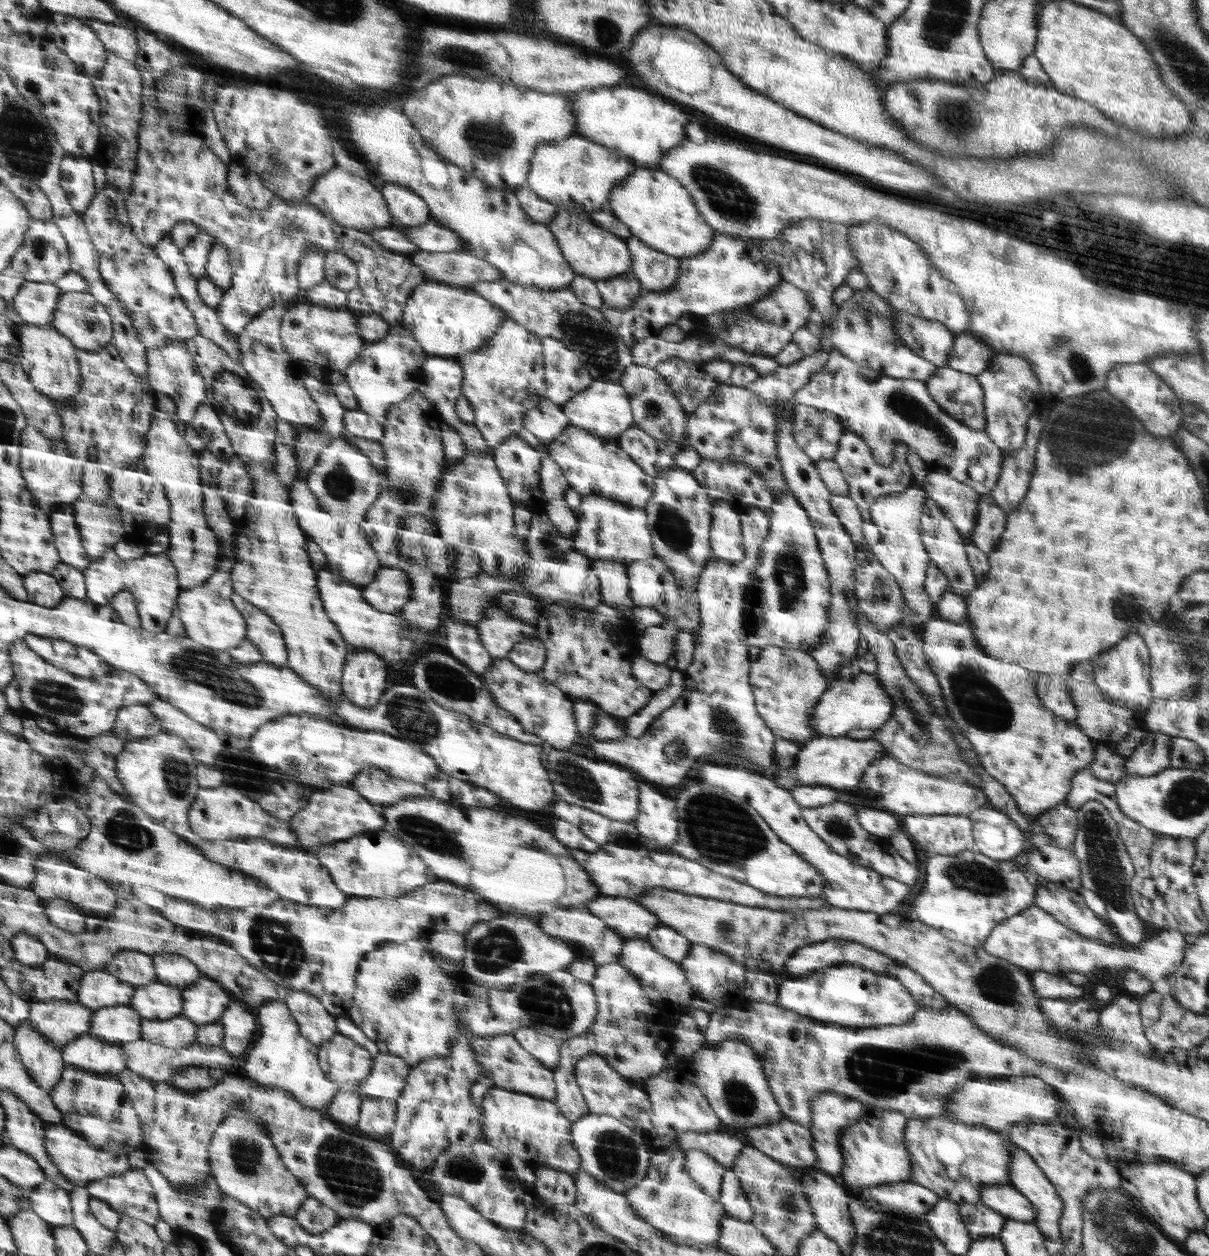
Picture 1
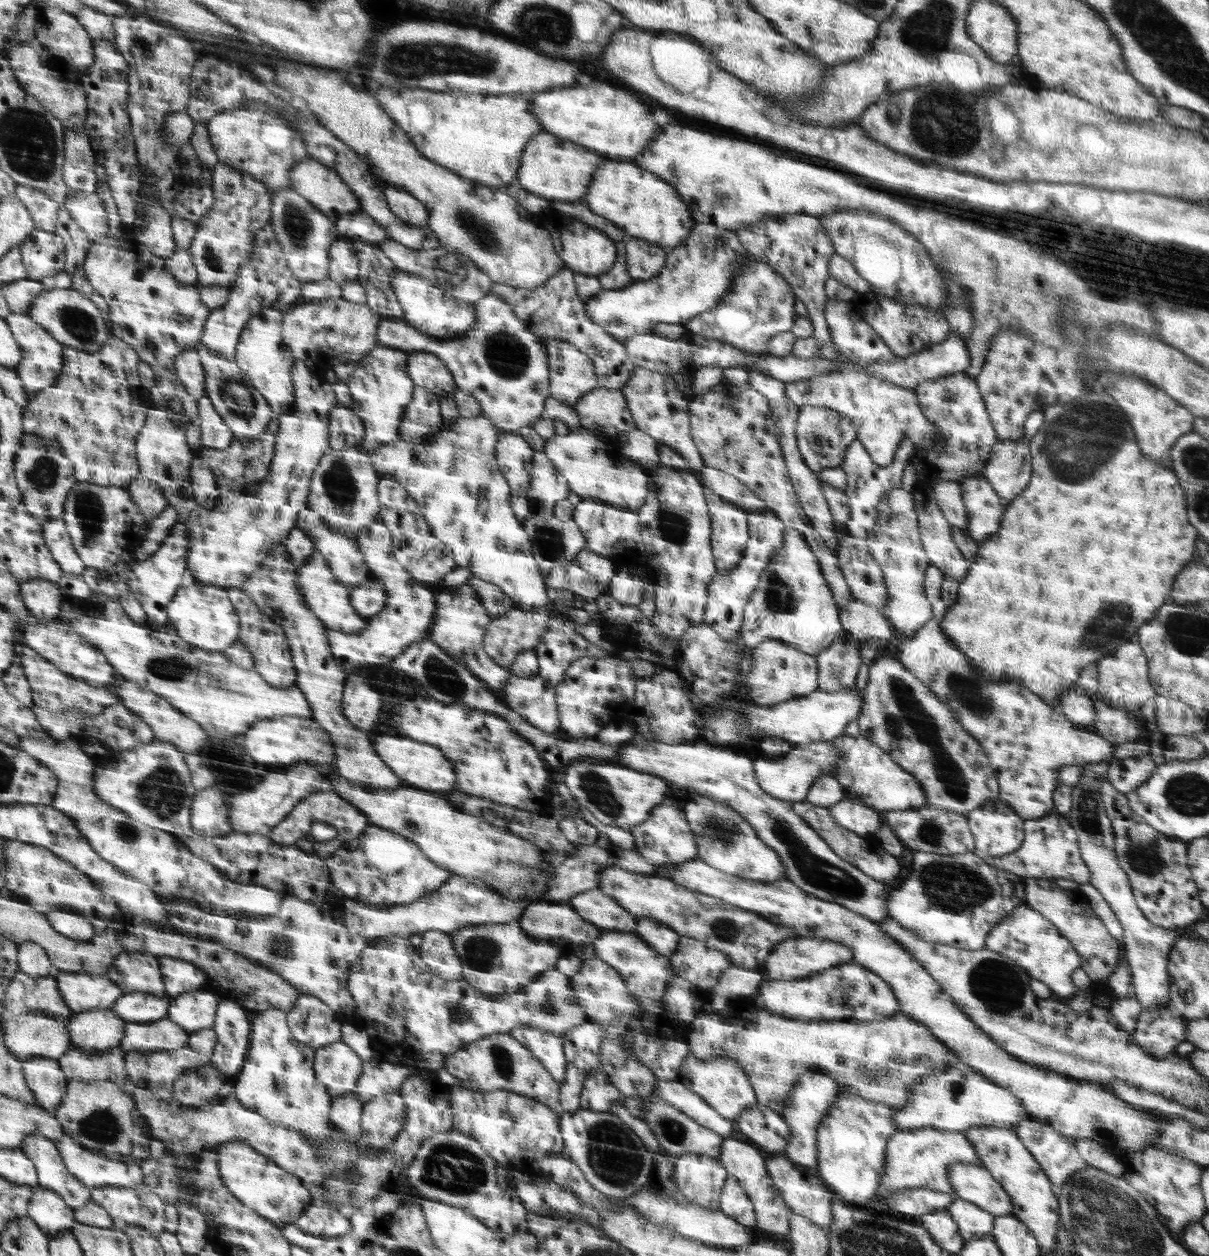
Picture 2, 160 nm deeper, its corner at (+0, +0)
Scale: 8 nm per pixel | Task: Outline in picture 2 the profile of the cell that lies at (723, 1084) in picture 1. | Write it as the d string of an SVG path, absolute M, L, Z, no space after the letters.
M689 1053L676 1080L694 1091L694 1094L701 1095L714 1110L731 1121L740 1117L750 1106L758 1104L756 1091L746 1071L742 1069L742 1064L727 1056L698 1060L693 1053Z

